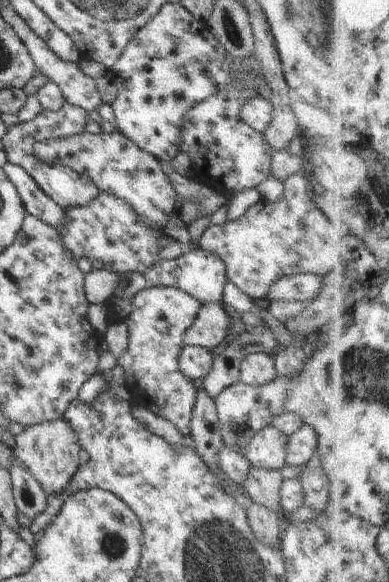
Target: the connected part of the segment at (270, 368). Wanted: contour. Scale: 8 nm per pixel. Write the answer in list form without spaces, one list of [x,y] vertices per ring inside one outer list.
[[[250,353],[239,364],[240,382],[257,387],[278,376],[275,360],[266,353]]]

